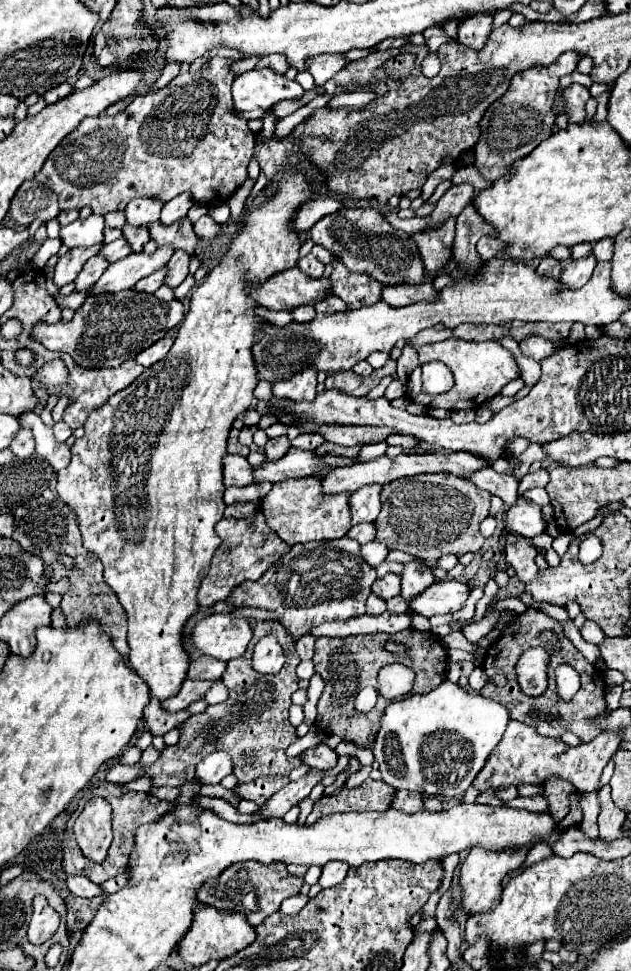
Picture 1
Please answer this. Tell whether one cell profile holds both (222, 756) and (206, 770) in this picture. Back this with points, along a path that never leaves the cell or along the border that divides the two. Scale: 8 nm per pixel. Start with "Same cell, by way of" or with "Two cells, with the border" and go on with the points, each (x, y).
Same cell, by way of (214, 762)

